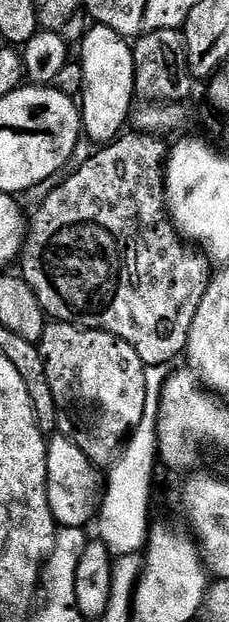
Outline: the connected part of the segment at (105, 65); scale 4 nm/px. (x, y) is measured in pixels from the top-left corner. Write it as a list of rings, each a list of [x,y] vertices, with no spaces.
[[[101,23],[94,27],[88,30],[83,40],[83,80],[87,83],[87,97],[81,100],[81,115],[86,135],[111,142],[126,129],[123,128],[126,124],[128,127],[136,103],[137,52],[132,41],[117,30]]]

